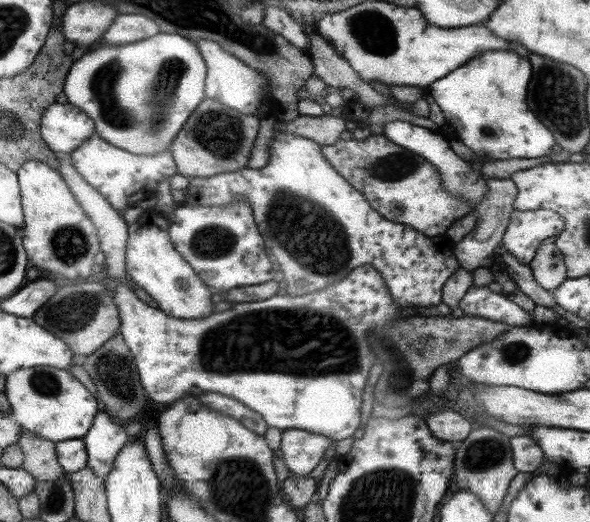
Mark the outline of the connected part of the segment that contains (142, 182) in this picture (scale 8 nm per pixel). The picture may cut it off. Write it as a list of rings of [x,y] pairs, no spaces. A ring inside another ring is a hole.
[[[94,133],[69,155],[80,173],[90,186],[93,186],[117,210],[124,211],[135,202],[156,197],[156,187],[162,178],[170,178],[177,173],[177,166],[171,151],[160,154],[130,154]]]

